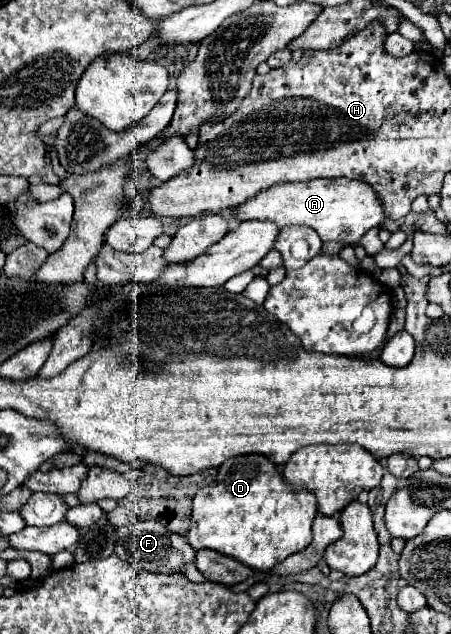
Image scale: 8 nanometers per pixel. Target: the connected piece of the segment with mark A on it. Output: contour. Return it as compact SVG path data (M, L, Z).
M318 178L298 184L278 184L258 192L246 204L240 204L232 210L234 218L240 222L246 220L268 220L282 226L300 224L318 232L324 242L336 240L342 244L356 244L370 228L378 228L384 222L384 208L374 190L350 178Z

